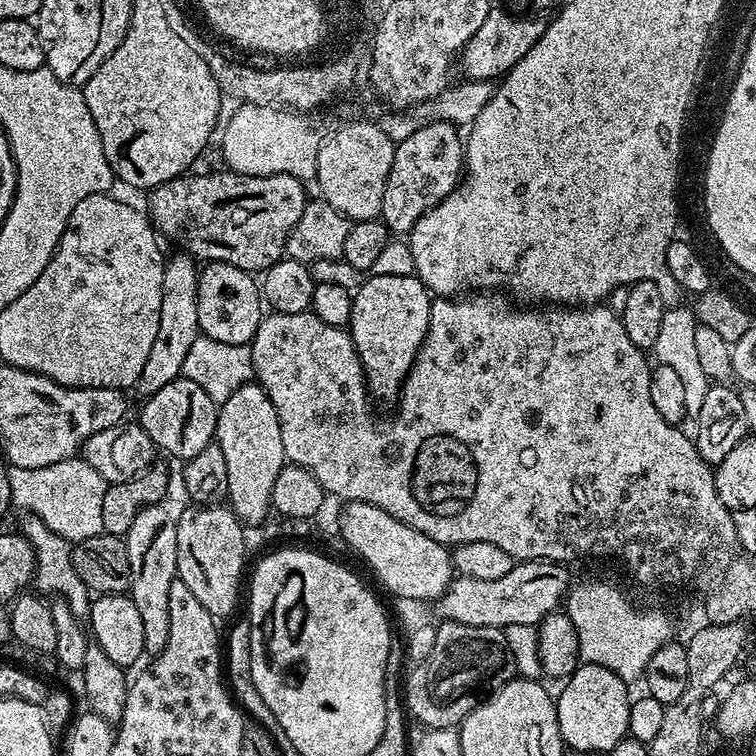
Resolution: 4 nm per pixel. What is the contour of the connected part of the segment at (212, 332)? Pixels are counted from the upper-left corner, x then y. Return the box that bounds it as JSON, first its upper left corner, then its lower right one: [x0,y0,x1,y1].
[198,261,264,345]

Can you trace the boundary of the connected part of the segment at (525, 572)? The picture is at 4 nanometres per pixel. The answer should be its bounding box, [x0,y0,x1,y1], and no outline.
[434,560,570,628]

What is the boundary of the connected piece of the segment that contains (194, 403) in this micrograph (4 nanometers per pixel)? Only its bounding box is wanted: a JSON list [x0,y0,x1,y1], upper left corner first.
[138,379,218,462]

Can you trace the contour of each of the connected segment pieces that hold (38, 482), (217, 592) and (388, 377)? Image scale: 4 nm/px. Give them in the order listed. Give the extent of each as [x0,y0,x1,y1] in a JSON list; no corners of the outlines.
[[8,458,106,542],[175,506,246,618],[347,274,433,404]]

